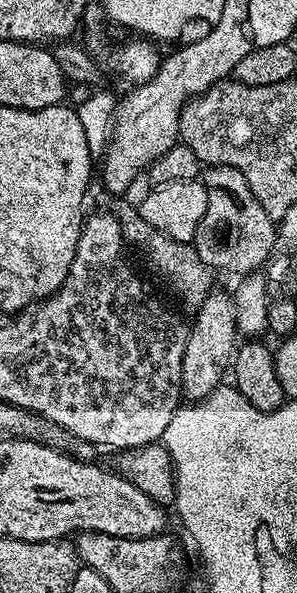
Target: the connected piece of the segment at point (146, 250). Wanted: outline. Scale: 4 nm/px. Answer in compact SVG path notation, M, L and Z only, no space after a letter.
M105 189L99 190L99 192L98 199L102 202L99 204L118 218L127 244L135 252L138 250L150 262L151 269L174 290L175 297L184 306L191 307L191 309L202 307L211 291L215 290L215 272L200 257L200 253L193 243L176 241L172 237L160 233L160 229L152 229L152 225L148 225L148 221L144 221L144 217L140 217L137 206L133 202L130 204L121 194Z

